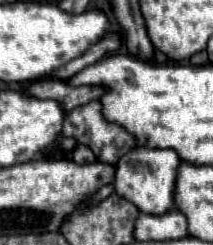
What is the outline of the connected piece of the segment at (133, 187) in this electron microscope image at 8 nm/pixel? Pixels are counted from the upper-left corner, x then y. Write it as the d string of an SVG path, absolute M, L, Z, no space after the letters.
M135 147L127 155L123 155L115 165L115 193L131 201L143 213L161 215L173 207L173 185L179 163L181 159L173 149Z

